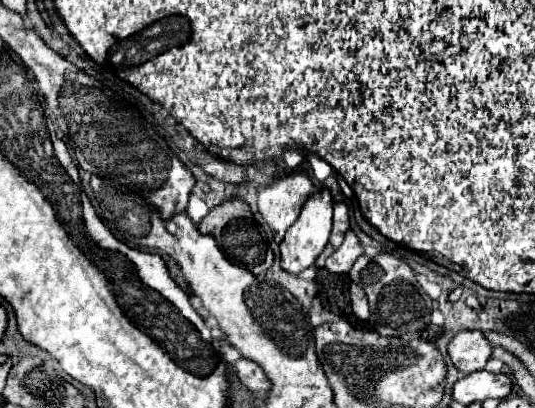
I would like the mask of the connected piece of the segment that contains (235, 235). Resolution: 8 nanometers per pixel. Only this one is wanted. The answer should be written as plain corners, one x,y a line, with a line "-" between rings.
241,199
225,201
219,207
211,209
211,213
199,223
199,231
203,235
211,235
217,241
219,249
223,251
223,255
231,263
251,271
253,275
265,273
271,267
271,263
273,263
273,251
269,247
267,235
261,231
257,221
253,219
253,213
251,213
249,205
245,201
241,201

